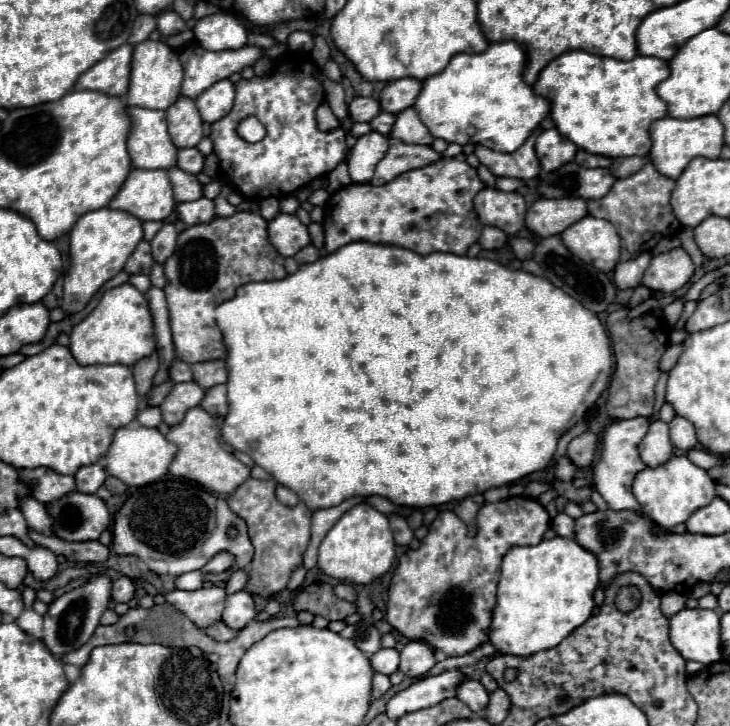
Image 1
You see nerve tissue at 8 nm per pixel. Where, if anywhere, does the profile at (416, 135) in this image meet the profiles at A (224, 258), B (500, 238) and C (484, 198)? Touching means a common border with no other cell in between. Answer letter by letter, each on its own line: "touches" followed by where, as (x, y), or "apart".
A: apart
B: apart
C: apart

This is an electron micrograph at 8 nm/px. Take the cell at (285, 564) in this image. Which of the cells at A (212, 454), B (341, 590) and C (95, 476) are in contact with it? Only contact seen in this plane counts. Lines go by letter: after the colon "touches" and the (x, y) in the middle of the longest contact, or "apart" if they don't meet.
A: touches (239, 486)
B: apart
C: apart

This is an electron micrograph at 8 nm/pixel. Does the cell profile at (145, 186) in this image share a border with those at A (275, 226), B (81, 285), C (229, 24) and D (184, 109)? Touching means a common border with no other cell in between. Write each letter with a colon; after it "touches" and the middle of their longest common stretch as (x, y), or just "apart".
A: apart
B: touches (126, 211)
C: apart
D: apart

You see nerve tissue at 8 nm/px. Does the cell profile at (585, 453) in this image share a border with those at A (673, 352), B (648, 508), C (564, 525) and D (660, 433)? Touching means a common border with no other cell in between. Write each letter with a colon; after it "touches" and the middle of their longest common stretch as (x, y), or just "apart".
A: apart
B: apart
C: apart
D: apart

